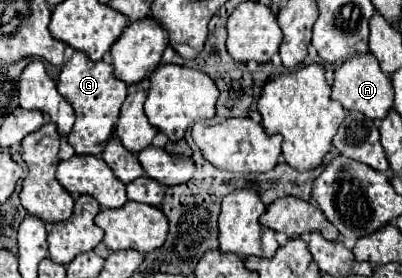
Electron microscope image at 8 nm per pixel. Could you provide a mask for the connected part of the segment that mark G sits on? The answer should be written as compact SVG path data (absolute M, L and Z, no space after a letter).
M74 51L72 59L64 63L58 75L58 91L64 95L74 111L76 111L76 123L70 131L68 143L74 147L78 155L100 155L108 143L108 139L114 133L114 125L118 121L120 107L126 99L126 83L120 83L116 75L112 75L112 63L100 59L92 63L88 55L82 51Z

